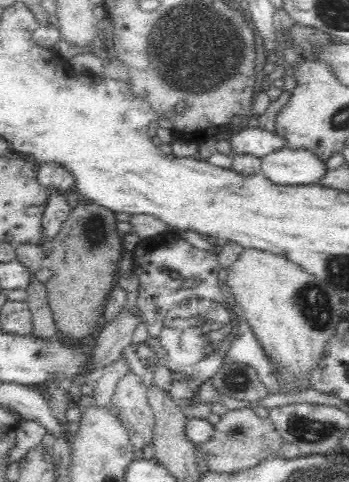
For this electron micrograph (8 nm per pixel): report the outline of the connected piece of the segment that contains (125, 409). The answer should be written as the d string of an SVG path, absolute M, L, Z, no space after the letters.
M128 373L120 379L111 397L111 405L118 407L119 413L116 417L128 432L134 449L142 450L150 445L155 421L140 379L136 375Z

